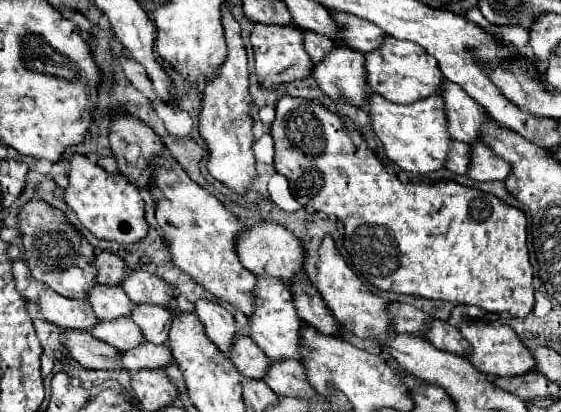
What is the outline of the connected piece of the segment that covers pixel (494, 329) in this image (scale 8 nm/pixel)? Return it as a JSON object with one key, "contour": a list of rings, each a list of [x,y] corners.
{"contour":[[[466,321],[462,323],[460,333],[472,345],[472,357],[468,357],[468,361],[476,369],[484,371],[486,375],[514,377],[514,375],[536,371],[536,361],[530,349],[520,341],[520,337],[512,331],[512,327],[502,325],[502,323],[488,323],[488,321]]]}

